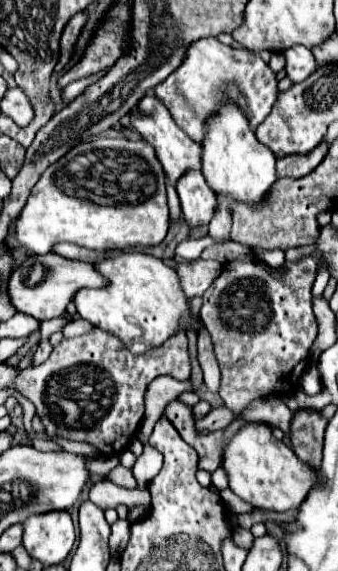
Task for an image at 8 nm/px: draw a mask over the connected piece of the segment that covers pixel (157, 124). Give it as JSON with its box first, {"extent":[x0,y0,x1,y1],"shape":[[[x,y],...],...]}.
{"extent":[129,94,201,186],"shape":[[[147,94],[145,98],[141,98],[141,102],[137,104],[137,108],[129,114],[131,116],[131,124],[133,128],[149,142],[155,146],[157,158],[161,160],[165,174],[171,182],[171,186],[177,184],[177,180],[189,172],[189,170],[201,170],[201,146],[193,140],[189,140],[189,136],[173,122],[169,110],[165,108],[165,104],[161,100],[157,100],[153,94]]]}

